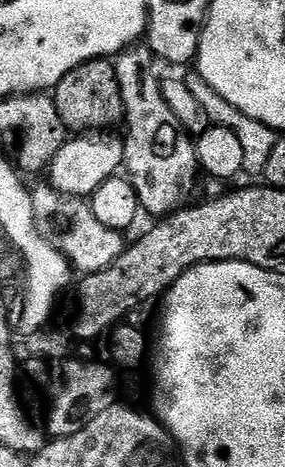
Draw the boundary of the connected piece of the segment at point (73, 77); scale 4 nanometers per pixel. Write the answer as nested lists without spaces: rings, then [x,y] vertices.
[[[97,59],[74,67],[74,71],[67,73],[58,82],[54,96],[65,130],[73,134],[83,135],[93,131],[108,131],[111,130],[111,125],[119,126],[123,122],[122,87],[118,87],[116,66],[111,60]]]

